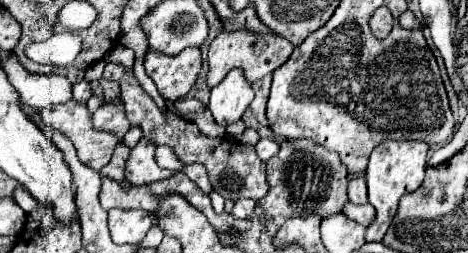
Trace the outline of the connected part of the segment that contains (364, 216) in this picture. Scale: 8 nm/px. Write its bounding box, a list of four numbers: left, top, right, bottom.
[343,203,375,227]

